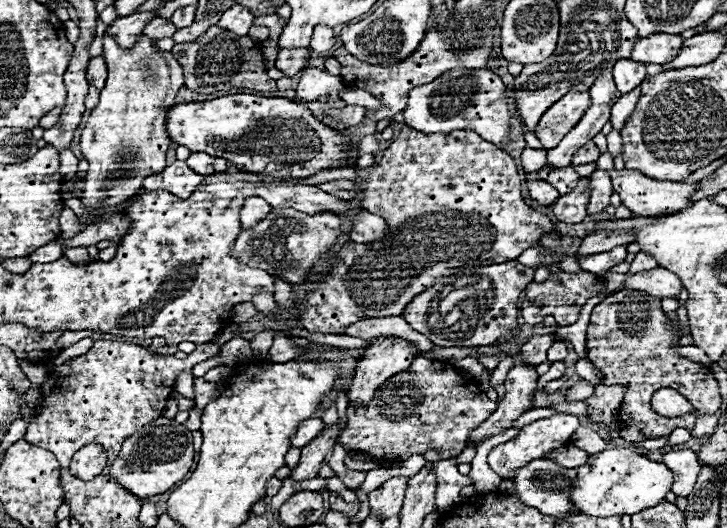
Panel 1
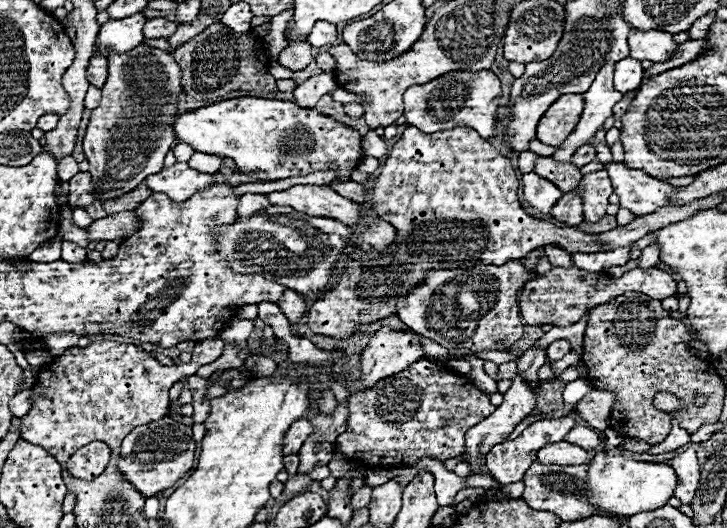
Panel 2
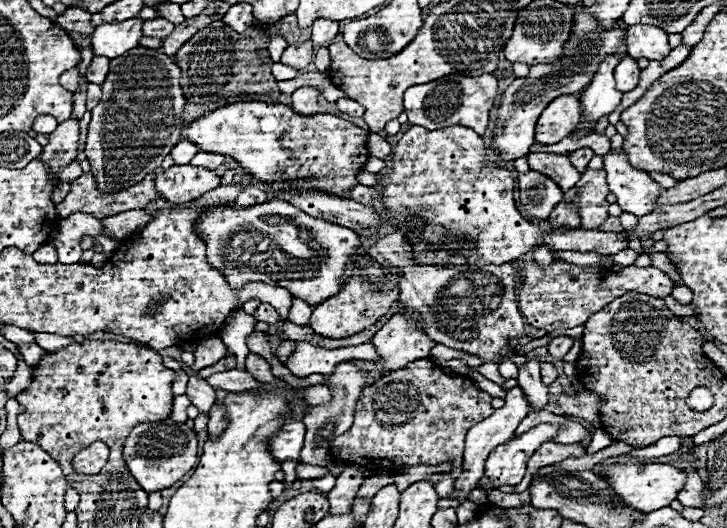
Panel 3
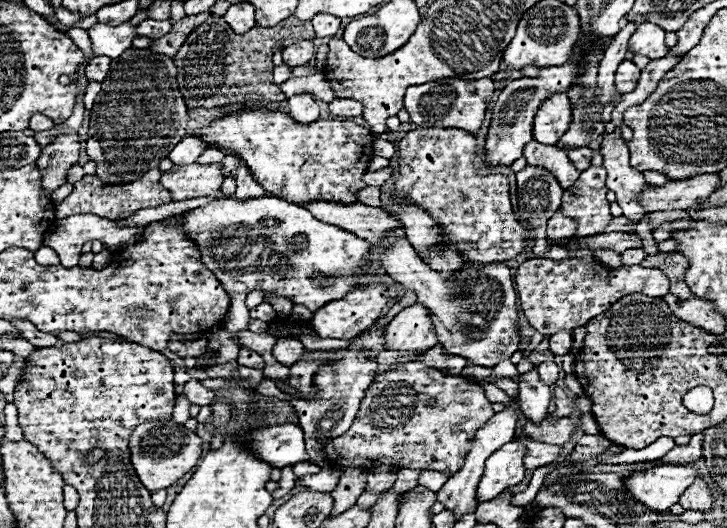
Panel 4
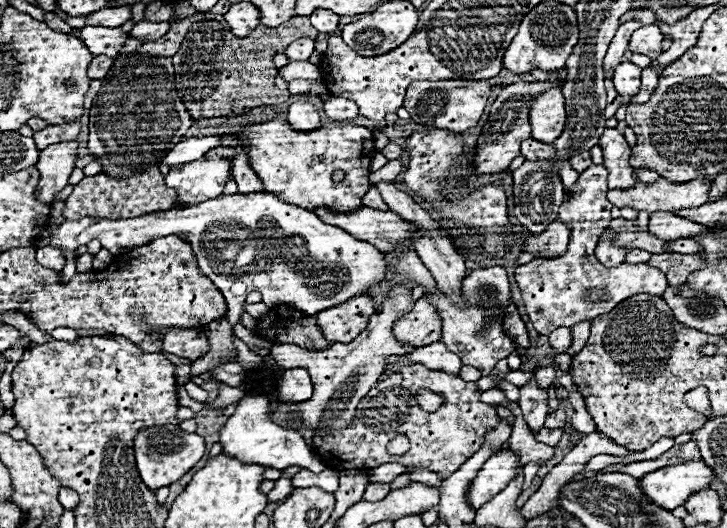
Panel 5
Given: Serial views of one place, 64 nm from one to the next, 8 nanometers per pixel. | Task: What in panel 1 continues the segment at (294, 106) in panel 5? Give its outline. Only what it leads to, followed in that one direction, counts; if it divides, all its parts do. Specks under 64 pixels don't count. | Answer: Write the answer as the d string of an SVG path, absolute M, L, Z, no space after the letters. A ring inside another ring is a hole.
M312 66L304 68L304 74L298 82L296 88L296 98L300 98L302 102L316 102L320 96L330 94L334 90L342 90L346 88L342 84L342 80L338 76L332 76L328 72L320 72Z

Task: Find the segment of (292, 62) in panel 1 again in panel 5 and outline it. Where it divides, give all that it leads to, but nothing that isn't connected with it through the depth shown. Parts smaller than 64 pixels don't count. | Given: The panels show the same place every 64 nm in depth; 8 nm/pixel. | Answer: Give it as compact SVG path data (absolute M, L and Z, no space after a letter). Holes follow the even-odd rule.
M298 38L286 48L286 56L290 60L308 60L314 50L314 40L312 38Z

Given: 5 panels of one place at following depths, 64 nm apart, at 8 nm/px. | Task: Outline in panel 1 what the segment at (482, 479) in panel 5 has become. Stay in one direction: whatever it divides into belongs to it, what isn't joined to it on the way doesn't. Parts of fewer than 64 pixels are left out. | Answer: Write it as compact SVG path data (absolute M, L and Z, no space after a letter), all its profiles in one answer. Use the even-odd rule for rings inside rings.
M556 414L552 418L536 420L528 426L524 426L514 440L494 446L492 452L488 454L488 464L502 480L510 480L514 476L516 468L524 468L524 464L530 464L532 460L542 458L546 452L568 444L570 436L578 430L578 426L580 426L580 420L578 420L578 416L572 416L572 414Z

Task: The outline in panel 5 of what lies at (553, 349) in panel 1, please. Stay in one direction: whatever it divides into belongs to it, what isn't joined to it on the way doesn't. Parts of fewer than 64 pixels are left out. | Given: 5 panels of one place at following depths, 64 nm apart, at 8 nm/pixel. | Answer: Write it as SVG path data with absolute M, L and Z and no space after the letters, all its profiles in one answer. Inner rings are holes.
M556 328L552 334L550 334L550 344L552 348L556 348L558 352L566 352L570 348L570 342L572 342L572 332L570 328Z

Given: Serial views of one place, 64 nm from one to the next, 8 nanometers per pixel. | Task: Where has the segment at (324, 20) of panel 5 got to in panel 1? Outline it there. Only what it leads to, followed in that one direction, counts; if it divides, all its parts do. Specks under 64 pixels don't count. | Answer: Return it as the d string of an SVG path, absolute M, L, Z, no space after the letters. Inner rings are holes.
M316 26L314 28L314 34L312 34L312 40L310 40L310 48L318 54L328 54L328 50L336 44L336 36L334 36L334 30L328 28L328 26Z

